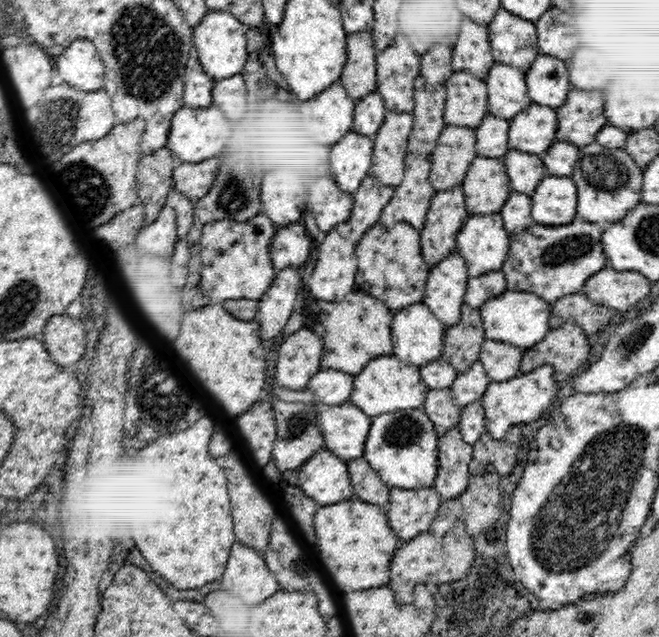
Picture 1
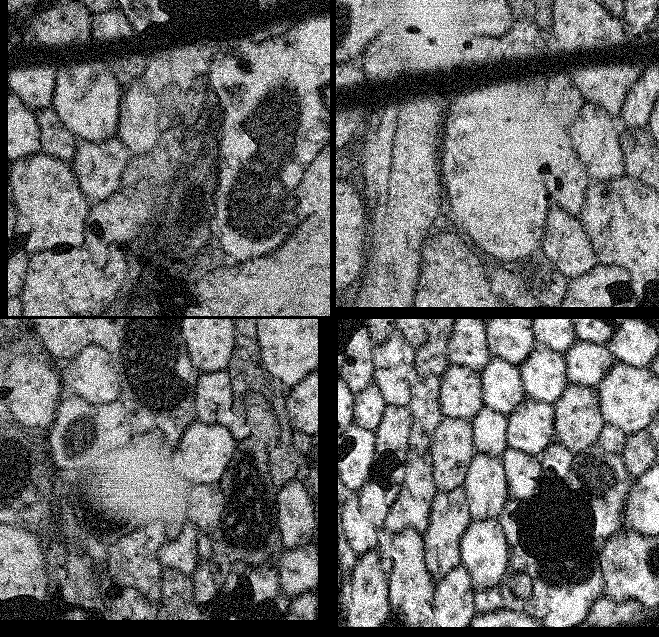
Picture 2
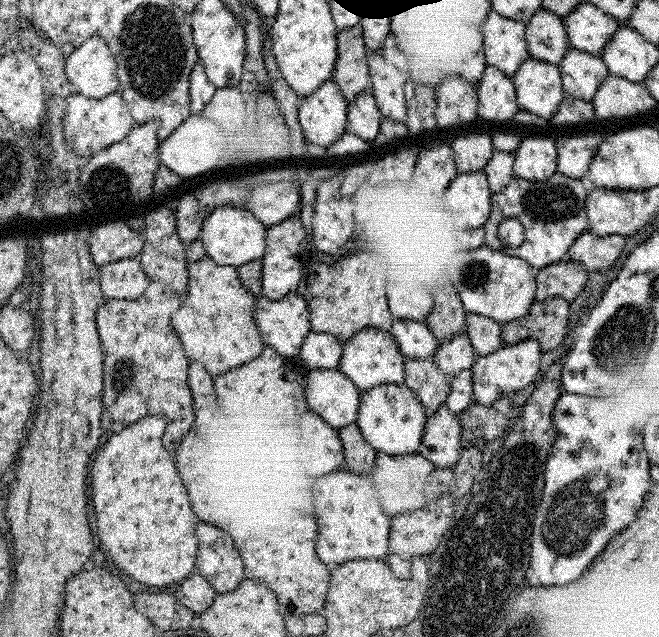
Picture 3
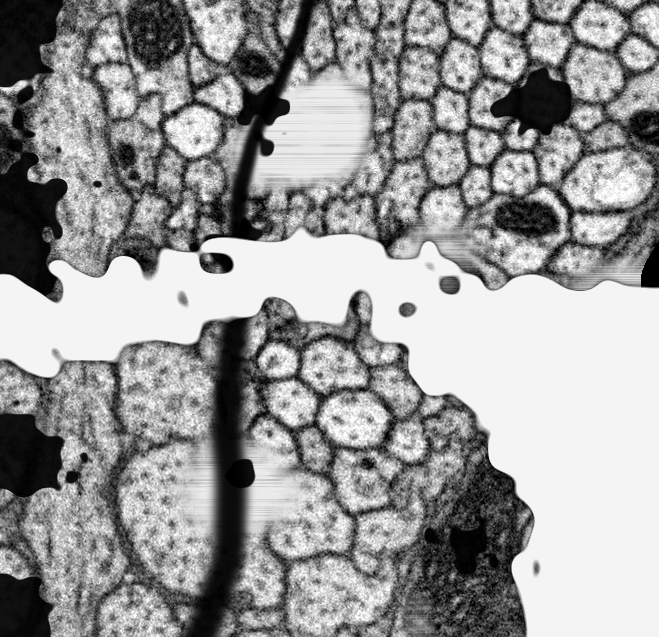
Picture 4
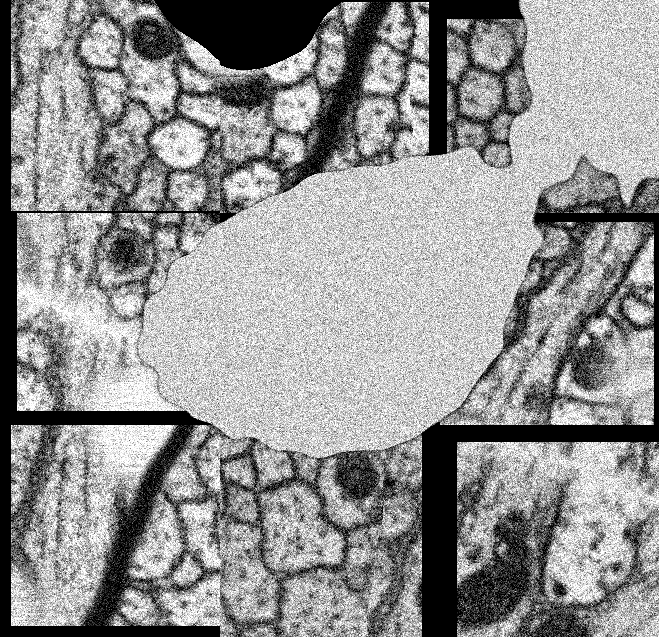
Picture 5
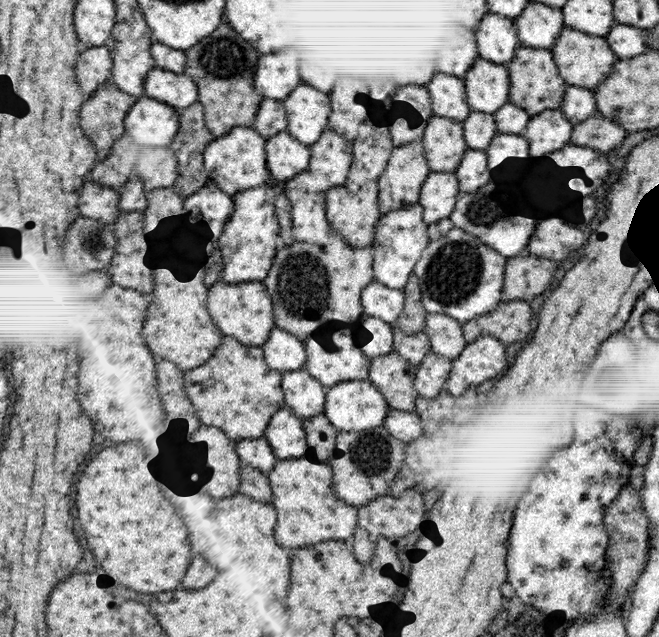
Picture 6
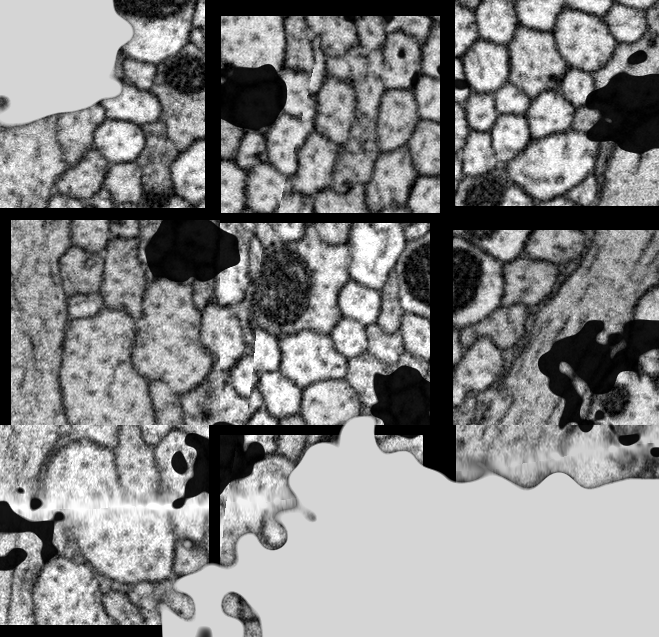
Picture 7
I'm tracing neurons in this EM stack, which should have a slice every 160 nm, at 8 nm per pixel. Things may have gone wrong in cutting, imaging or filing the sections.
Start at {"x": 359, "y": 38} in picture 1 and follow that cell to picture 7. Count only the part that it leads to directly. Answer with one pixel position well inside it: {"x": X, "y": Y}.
{"x": 300, "y": 57}

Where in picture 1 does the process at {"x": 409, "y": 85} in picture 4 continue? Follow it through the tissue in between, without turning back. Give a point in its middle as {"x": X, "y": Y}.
{"x": 466, "y": 98}

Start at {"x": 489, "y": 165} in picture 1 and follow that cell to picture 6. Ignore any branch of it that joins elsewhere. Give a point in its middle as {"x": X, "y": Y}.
{"x": 444, "y": 143}

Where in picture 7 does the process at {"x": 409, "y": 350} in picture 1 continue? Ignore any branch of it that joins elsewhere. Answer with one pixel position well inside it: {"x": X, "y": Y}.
{"x": 358, "y": 302}

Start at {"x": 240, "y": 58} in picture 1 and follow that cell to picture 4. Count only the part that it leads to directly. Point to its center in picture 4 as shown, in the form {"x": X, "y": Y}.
{"x": 217, "y": 12}

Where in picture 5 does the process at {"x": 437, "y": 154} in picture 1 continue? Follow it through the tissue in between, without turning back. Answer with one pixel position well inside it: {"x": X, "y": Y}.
{"x": 378, "y": 119}

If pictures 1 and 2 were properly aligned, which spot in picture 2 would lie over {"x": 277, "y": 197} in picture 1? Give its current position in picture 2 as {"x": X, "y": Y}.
{"x": 298, "y": 521}

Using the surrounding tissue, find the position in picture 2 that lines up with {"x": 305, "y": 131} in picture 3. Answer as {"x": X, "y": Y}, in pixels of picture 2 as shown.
{"x": 281, "y": 413}

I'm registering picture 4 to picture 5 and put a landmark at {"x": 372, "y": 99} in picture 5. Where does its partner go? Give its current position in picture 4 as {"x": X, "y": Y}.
{"x": 400, "y": 97}

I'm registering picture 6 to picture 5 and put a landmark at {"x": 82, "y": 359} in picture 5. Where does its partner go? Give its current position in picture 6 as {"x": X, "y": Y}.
{"x": 46, "y": 358}

